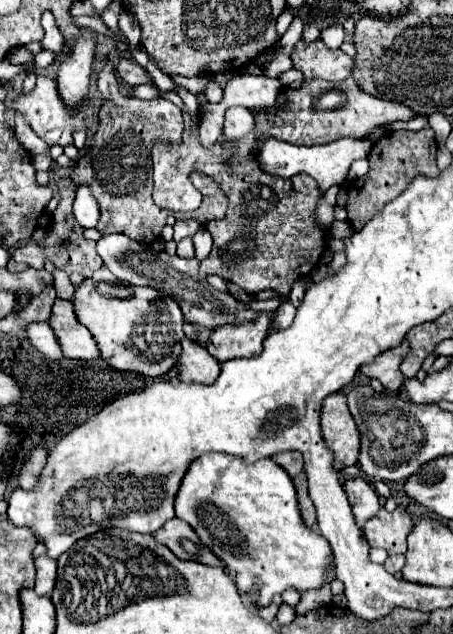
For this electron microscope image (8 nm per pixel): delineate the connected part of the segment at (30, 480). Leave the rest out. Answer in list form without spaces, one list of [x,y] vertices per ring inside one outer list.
[[[37,448],[31,458],[25,462],[25,466],[21,468],[21,474],[19,474],[19,484],[23,490],[33,490],[35,484],[39,482],[41,478],[41,472],[45,468],[45,462],[47,462],[47,452],[43,448]]]

